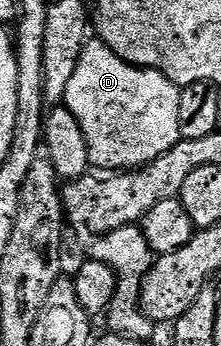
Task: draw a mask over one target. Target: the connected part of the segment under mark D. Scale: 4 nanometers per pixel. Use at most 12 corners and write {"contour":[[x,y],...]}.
{"contour":[[86,44],[67,83],[90,164],[171,151],[181,89]]}

